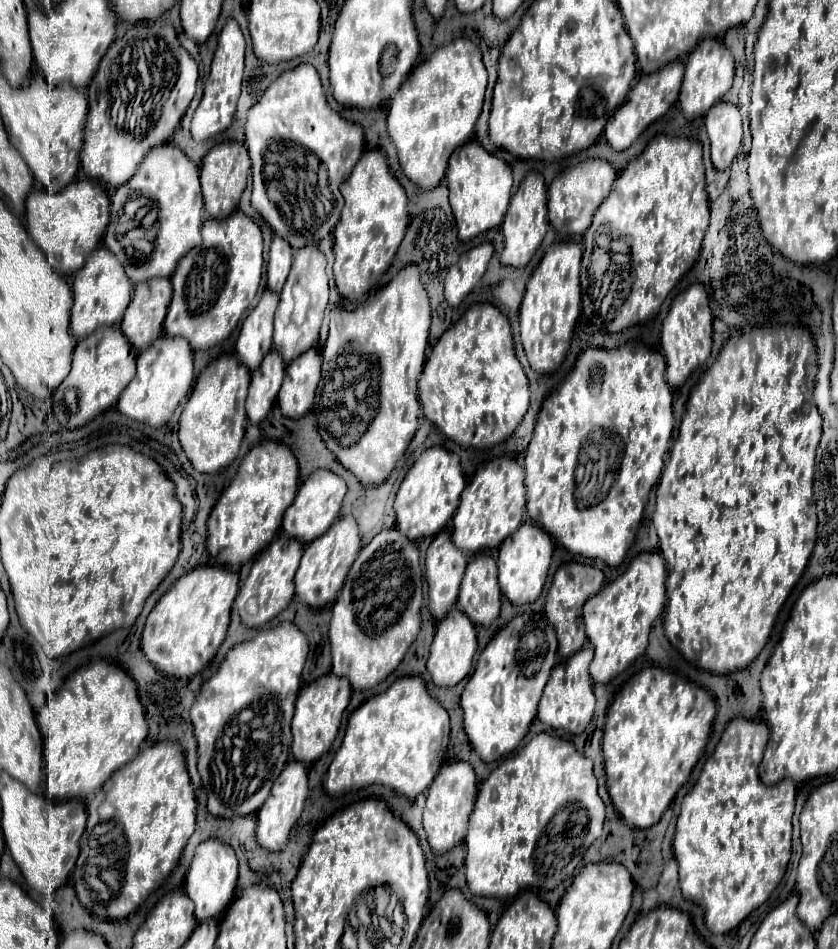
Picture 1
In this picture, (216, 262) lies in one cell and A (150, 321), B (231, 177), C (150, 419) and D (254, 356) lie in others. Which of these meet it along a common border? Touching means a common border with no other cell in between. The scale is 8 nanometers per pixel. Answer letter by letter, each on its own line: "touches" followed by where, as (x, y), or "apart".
A: touches (168, 305)
B: touches (223, 218)
C: touches (182, 338)
D: touches (246, 313)

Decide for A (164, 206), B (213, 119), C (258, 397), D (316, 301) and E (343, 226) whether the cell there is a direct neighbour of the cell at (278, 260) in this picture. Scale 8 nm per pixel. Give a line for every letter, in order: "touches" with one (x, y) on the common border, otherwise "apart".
A: apart
B: apart
C: apart
D: touches (289, 271)
E: apart

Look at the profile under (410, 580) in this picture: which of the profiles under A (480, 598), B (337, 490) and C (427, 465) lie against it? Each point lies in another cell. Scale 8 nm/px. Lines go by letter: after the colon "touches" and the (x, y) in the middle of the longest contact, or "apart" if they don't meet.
A: apart
B: apart
C: touches (404, 535)

